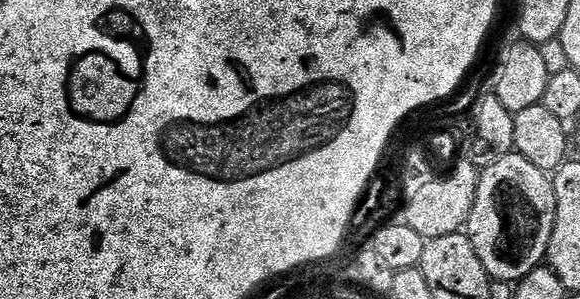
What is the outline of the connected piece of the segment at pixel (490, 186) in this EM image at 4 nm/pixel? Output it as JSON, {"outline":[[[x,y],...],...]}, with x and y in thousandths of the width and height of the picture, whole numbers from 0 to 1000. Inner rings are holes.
{"outline":[[[890,515],[860,528],[860,542],[828,565],[805,783],[819,823],[819,849],[826,849],[826,876],[833,876],[850,936],[890,943],[916,916],[916,903],[934,893],[947,853],[950,769],[957,769],[957,635],[948,579],[916,555],[909,528]]]}

